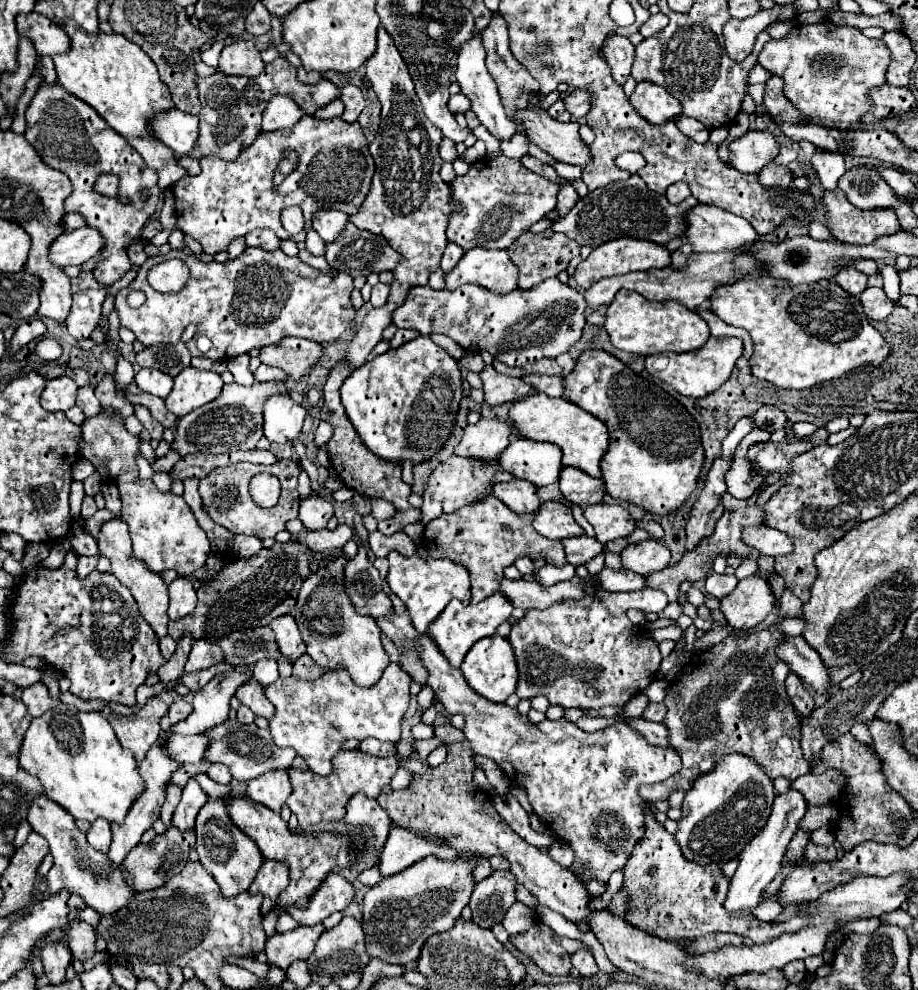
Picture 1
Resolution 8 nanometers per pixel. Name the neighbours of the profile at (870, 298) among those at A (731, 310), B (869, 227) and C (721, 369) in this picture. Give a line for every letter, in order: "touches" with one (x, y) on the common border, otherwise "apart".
A: touches (863, 308)
B: apart
C: apart

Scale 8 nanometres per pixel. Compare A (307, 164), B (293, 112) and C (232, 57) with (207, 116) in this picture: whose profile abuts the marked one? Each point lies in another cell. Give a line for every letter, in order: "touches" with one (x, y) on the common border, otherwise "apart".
A: touches (237, 154)
B: touches (282, 94)
C: touches (242, 75)

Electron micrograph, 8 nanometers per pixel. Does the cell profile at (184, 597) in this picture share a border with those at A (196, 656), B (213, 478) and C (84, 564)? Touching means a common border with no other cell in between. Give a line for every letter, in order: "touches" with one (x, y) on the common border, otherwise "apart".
A: apart
B: apart
C: apart

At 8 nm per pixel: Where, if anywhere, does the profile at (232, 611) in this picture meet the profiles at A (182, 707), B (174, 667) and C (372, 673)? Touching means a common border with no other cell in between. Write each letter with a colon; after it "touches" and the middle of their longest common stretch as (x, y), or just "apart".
A: apart
B: touches (184, 635)
C: touches (299, 591)

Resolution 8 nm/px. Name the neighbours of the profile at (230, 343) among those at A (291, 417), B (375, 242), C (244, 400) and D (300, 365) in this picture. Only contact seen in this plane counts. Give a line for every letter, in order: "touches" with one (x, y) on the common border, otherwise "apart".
A: apart
B: touches (343, 271)
C: apart
D: touches (292, 336)

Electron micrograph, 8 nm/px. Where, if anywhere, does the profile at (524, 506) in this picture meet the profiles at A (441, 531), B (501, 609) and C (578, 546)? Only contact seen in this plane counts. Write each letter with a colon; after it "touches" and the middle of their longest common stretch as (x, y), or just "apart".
A: touches (509, 507)
B: apart
C: apart

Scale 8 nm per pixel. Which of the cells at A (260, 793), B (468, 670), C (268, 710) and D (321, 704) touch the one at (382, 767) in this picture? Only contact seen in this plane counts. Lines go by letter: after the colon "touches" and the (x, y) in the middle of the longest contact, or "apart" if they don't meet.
A: touches (291, 786)
B: apart
C: apart
D: touches (331, 770)

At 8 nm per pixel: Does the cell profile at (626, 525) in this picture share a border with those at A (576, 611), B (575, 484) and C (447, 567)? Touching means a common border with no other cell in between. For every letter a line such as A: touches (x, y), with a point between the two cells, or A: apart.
A: apart
B: touches (593, 503)
C: apart

